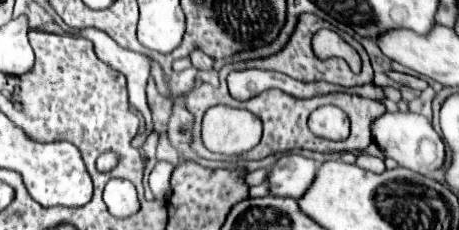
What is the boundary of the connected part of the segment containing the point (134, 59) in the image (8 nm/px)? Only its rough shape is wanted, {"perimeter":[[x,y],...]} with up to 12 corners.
{"perimeter":[[97,28],[79,34],[93,42],[99,60],[127,78],[129,102],[143,114],[149,58],[121,48]]}

